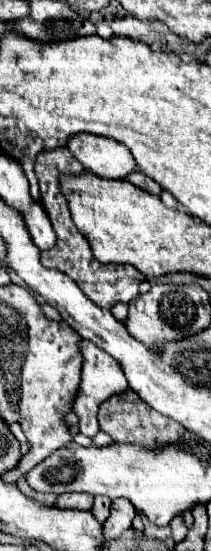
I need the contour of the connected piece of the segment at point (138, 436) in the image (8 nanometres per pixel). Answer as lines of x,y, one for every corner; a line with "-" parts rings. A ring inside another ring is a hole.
126,389
124,393
112,395
106,399
98,409
98,425
100,431
108,433
114,441
126,441
126,443
164,443
164,441
178,441
184,433
182,425
178,421
170,421
170,417
164,417
162,413
150,409
132,389

